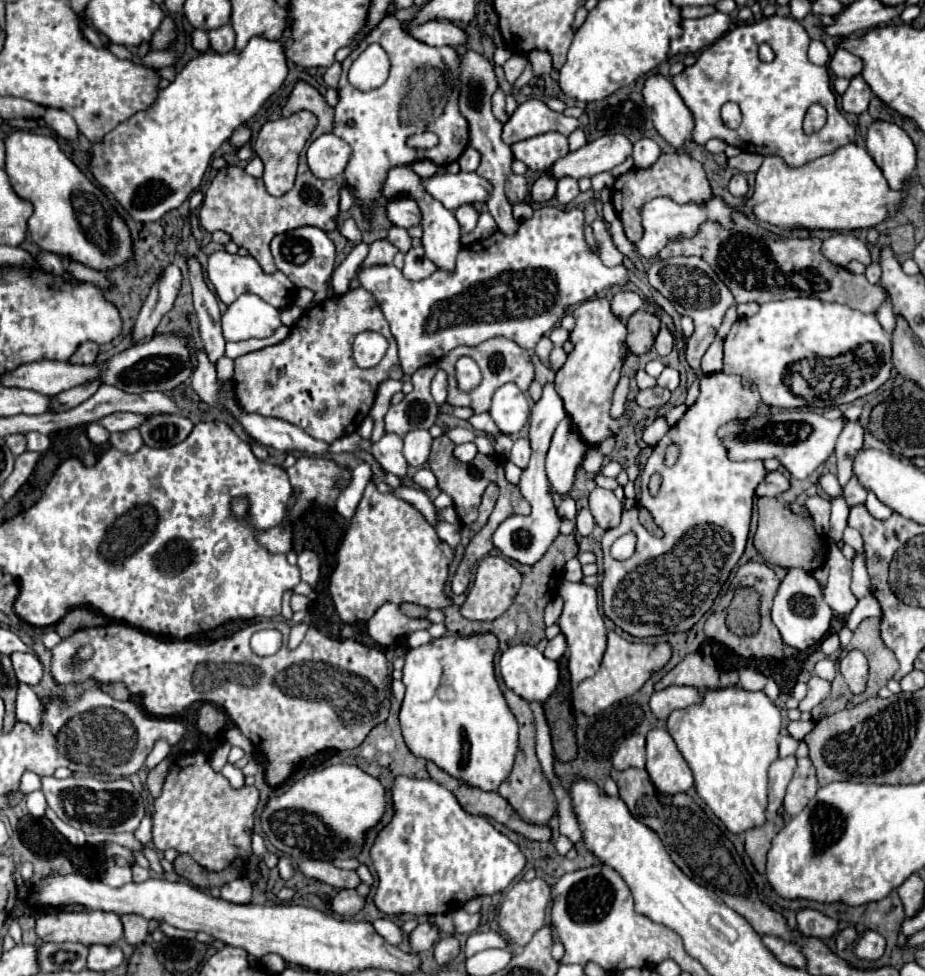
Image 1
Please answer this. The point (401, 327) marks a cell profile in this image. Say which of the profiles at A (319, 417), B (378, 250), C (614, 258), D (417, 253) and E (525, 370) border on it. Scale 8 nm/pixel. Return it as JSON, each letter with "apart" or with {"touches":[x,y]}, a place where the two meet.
{"A":{"touches":[389,327]},"B":{"touches":[377,264]},"C":{"touches":[606,264]},"D":{"touches":[416,280]},"E":{"touches":[486,340]}}

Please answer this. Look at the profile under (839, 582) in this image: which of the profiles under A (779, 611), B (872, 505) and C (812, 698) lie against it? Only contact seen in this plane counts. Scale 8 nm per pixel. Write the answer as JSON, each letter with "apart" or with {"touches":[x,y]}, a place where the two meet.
{"A":{"touches":[826,602]},"B":"apart","C":"apart"}

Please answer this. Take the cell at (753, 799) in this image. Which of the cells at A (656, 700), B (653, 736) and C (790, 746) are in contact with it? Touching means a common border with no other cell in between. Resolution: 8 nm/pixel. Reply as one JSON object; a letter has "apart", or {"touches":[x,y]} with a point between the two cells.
{"A":{"touches":[687,706]},"B":{"touches":[680,753]},"C":{"touches":[778,746]}}

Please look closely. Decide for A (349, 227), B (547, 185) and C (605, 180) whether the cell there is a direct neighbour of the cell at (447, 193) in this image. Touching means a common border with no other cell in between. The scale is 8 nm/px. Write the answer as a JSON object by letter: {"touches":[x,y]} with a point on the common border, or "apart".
{"A":"apart","B":"apart","C":"apart"}

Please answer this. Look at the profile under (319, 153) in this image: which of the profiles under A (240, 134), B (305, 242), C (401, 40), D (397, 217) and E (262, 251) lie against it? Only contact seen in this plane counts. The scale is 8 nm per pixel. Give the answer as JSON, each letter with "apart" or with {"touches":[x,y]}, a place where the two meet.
{"A":"apart","B":"apart","C":{"touches":[350,150]},"D":"apart","E":{"touches":[318,176]}}

